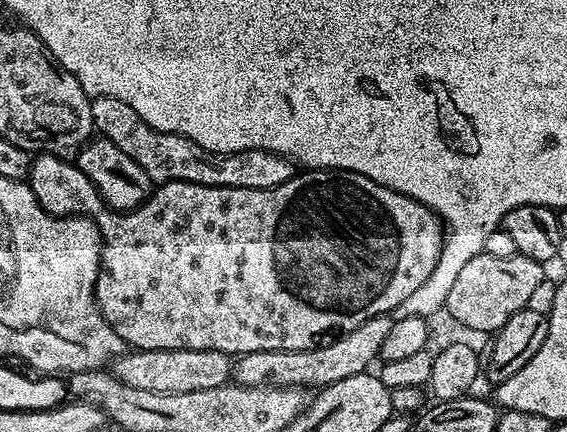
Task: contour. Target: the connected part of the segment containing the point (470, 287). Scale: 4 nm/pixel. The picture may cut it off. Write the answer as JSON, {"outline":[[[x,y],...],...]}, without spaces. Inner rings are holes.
{"outline":[[[485,252],[475,255],[475,259],[471,259],[459,271],[459,276],[447,295],[444,312],[450,313],[465,329],[474,329],[477,333],[489,333],[488,335],[496,334],[503,323],[511,319],[511,315],[528,306],[535,287],[546,280],[545,269],[542,262],[530,257],[518,255],[511,259],[495,259],[495,255],[487,255]]]}

